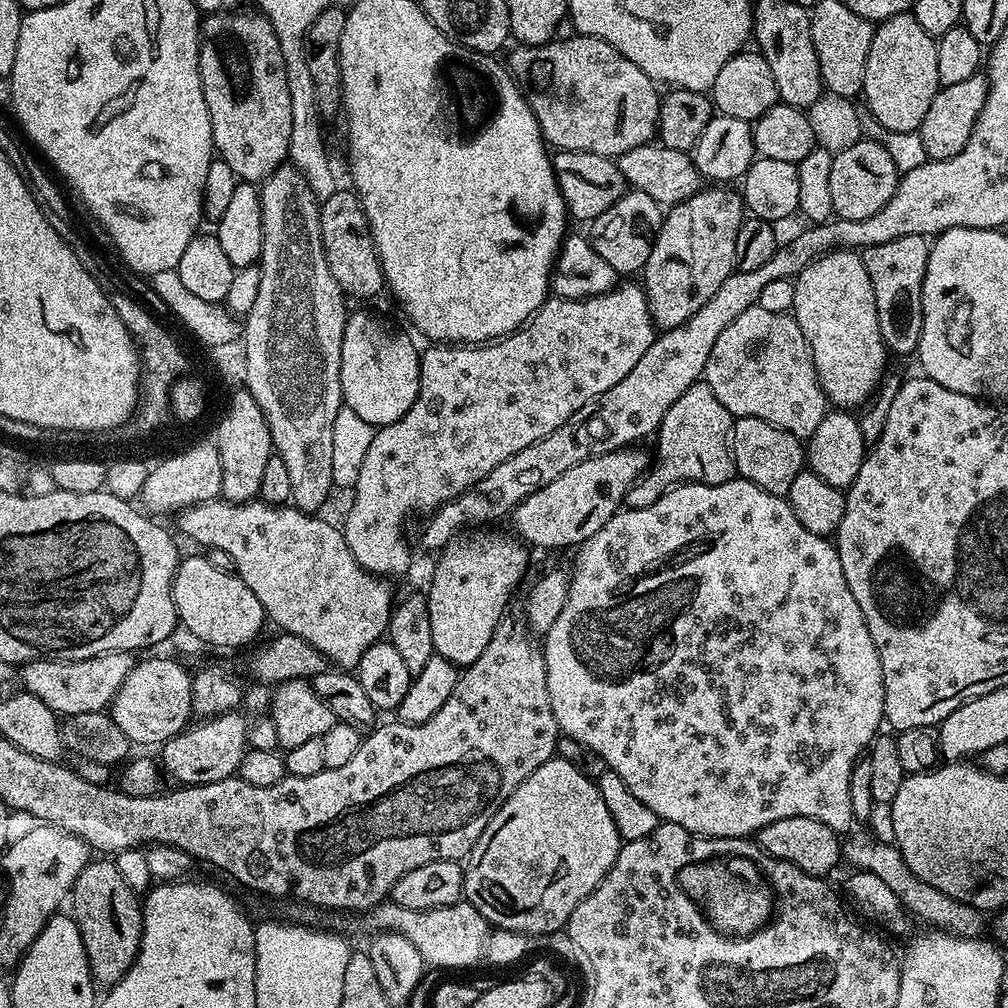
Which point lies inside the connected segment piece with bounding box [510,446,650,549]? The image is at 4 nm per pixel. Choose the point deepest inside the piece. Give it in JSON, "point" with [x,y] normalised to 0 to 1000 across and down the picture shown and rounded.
{"point":[562,510]}

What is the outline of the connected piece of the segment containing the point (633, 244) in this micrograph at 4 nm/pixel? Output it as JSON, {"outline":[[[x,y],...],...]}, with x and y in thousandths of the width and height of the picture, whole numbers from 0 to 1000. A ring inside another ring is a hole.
{"outline":[[[624,188],[617,196],[613,196],[613,200],[609,200],[609,204],[605,204],[605,208],[601,208],[601,212],[586,219],[585,237],[589,248],[597,252],[597,257],[604,264],[609,264],[612,272],[634,271],[645,256],[645,248],[655,230],[656,217],[656,203],[651,202],[645,192]]]}

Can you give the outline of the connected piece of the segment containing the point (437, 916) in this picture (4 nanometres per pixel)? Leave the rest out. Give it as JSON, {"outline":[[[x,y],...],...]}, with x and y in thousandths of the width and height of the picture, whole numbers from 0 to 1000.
{"outline":[[[388,895],[374,897],[364,906],[363,913],[373,925],[394,925],[399,931],[407,931],[415,946],[419,946],[422,957],[433,960],[464,960],[481,947],[486,928],[484,912],[463,895],[446,899],[435,899],[427,903],[403,903]]]}

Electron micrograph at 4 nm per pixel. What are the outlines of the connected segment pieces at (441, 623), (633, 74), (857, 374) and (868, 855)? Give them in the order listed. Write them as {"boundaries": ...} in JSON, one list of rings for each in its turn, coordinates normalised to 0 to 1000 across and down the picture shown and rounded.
{"boundaries":[[[[472,532],[468,537],[453,534],[436,549],[437,557],[429,567],[429,580],[423,586],[427,625],[431,629],[433,650],[442,653],[450,660],[469,659],[478,645],[482,645],[490,625],[501,614],[503,607],[500,606],[524,563],[525,545],[515,535],[504,532]]],[[[567,34],[564,40],[549,38],[540,45],[519,45],[510,48],[512,49],[504,56],[502,66],[508,78],[515,83],[516,90],[523,94],[524,104],[528,106],[530,117],[534,117],[536,131],[540,134],[541,140],[549,148],[557,151],[577,149],[578,151],[588,151],[589,153],[614,157],[617,153],[621,153],[621,149],[629,149],[629,145],[637,145],[638,143],[644,142],[652,134],[651,122],[653,121],[657,95],[651,91],[649,80],[641,73],[637,73],[637,69],[633,69],[633,65],[629,65],[629,62],[625,62],[625,58],[613,54],[613,50],[609,50],[609,46],[605,46],[605,42],[597,42],[597,38],[589,38],[588,36]]],[[[830,248],[805,258],[794,269],[794,273],[789,275],[785,313],[790,314],[792,323],[804,343],[810,373],[813,376],[822,402],[833,407],[849,407],[860,401],[879,372],[877,366],[879,346],[871,323],[867,284],[863,284],[863,272],[859,272],[856,253],[849,248]]],[[[849,829],[846,833],[836,834],[835,849],[838,854],[842,853],[846,857],[849,865],[862,865],[867,867],[867,871],[875,871],[875,875],[883,879],[883,883],[891,890],[894,898],[900,904],[902,901],[911,912],[918,913],[926,922],[941,925],[944,929],[952,929],[956,933],[966,933],[977,928],[977,906],[972,905],[966,899],[950,895],[942,891],[942,887],[935,887],[935,883],[915,875],[915,871],[911,871],[911,867],[907,867],[907,863],[899,859],[893,842],[888,836],[876,837],[875,834],[864,833],[861,829]]]]}

